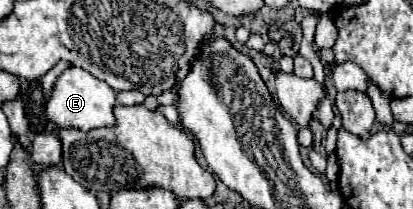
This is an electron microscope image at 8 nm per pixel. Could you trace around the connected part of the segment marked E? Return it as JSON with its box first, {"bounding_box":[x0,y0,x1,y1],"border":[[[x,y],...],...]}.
{"bounding_box":[46,67,116,131],"border":[[[68,67],[56,79],[52,95],[46,101],[46,117],[58,127],[76,127],[82,131],[90,131],[96,127],[114,127],[116,125],[112,113],[114,105],[116,105],[116,93],[108,83],[92,77],[92,73],[88,73],[86,69]]]}

